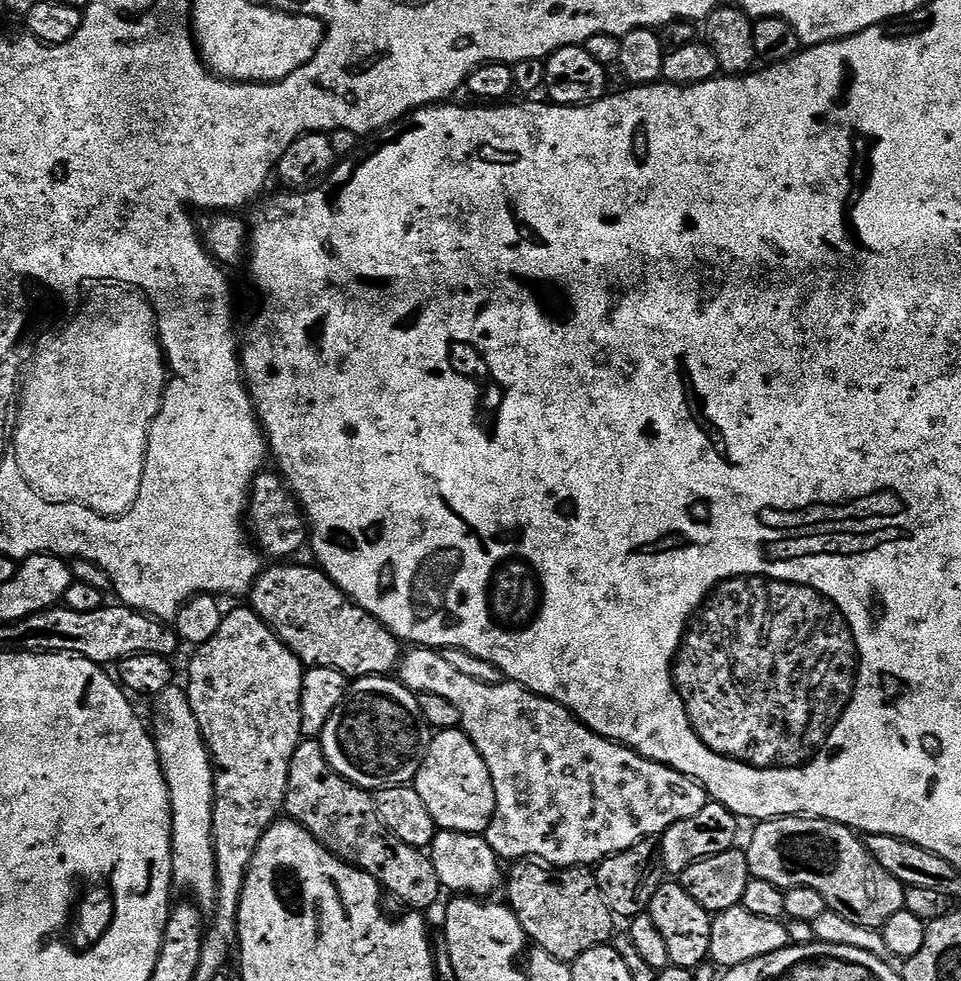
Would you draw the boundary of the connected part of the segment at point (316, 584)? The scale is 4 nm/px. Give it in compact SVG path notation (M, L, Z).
M288 562L281 563L279 566L272 566L276 568L265 567L260 573L260 577L252 583L252 590L250 593L250 607L252 611L258 615L271 626L278 634L278 638L285 644L291 652L299 658L300 663L304 665L305 669L309 668L329 668L330 670L338 670L343 676L349 678L359 678L362 676L388 676L397 671L402 655L401 641L396 639L396 636L389 628L382 626L373 618L369 612L362 610L356 605L354 600L351 600L347 594L334 583L325 572L321 572L319 567L311 566L312 568L303 568L300 564L292 564Z

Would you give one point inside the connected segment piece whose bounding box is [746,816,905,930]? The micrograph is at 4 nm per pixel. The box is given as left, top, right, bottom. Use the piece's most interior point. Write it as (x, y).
(789, 852)

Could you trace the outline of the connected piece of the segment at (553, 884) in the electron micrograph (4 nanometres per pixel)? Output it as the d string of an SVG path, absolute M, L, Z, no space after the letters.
M516 862L509 868L512 869L506 872L506 904L535 947L571 962L586 954L586 950L607 945L613 939L612 911L602 898L602 890L598 890L595 875L587 867L553 868L540 862Z

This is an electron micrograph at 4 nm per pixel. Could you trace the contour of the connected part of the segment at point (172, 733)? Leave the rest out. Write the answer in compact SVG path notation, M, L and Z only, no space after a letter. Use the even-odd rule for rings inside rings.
M183 687L166 689L155 704L154 739L172 803L172 882L179 891L181 888L189 892L193 896L189 897L201 909L208 910L216 902L216 859L212 837L216 774L212 754L198 726L198 718L194 718L194 710L190 710L188 693Z

